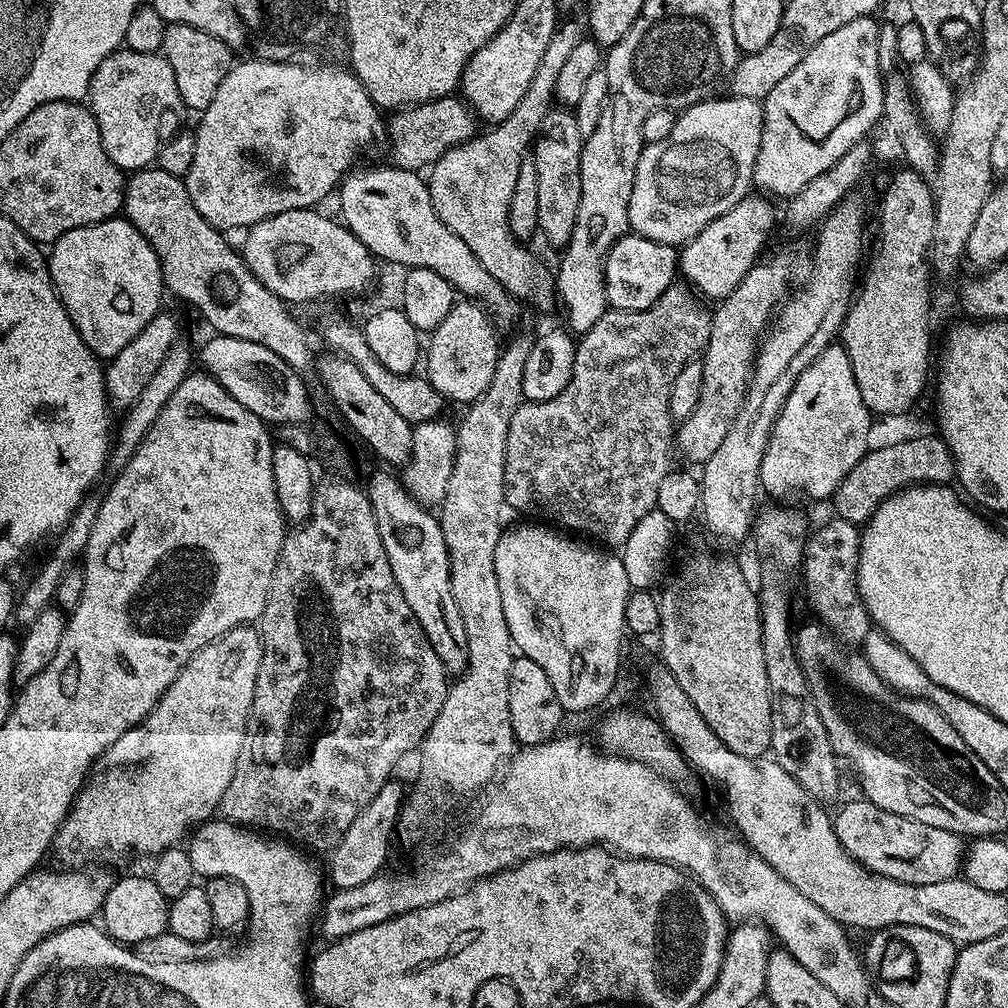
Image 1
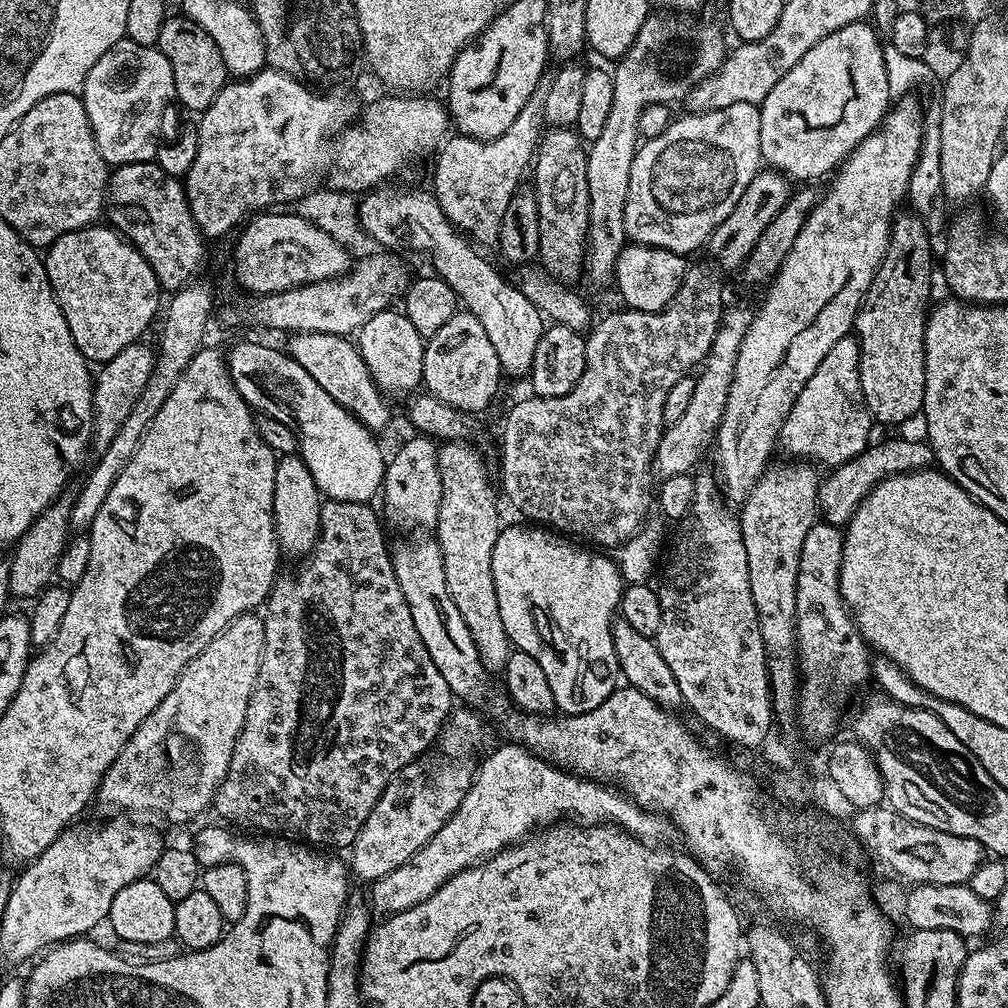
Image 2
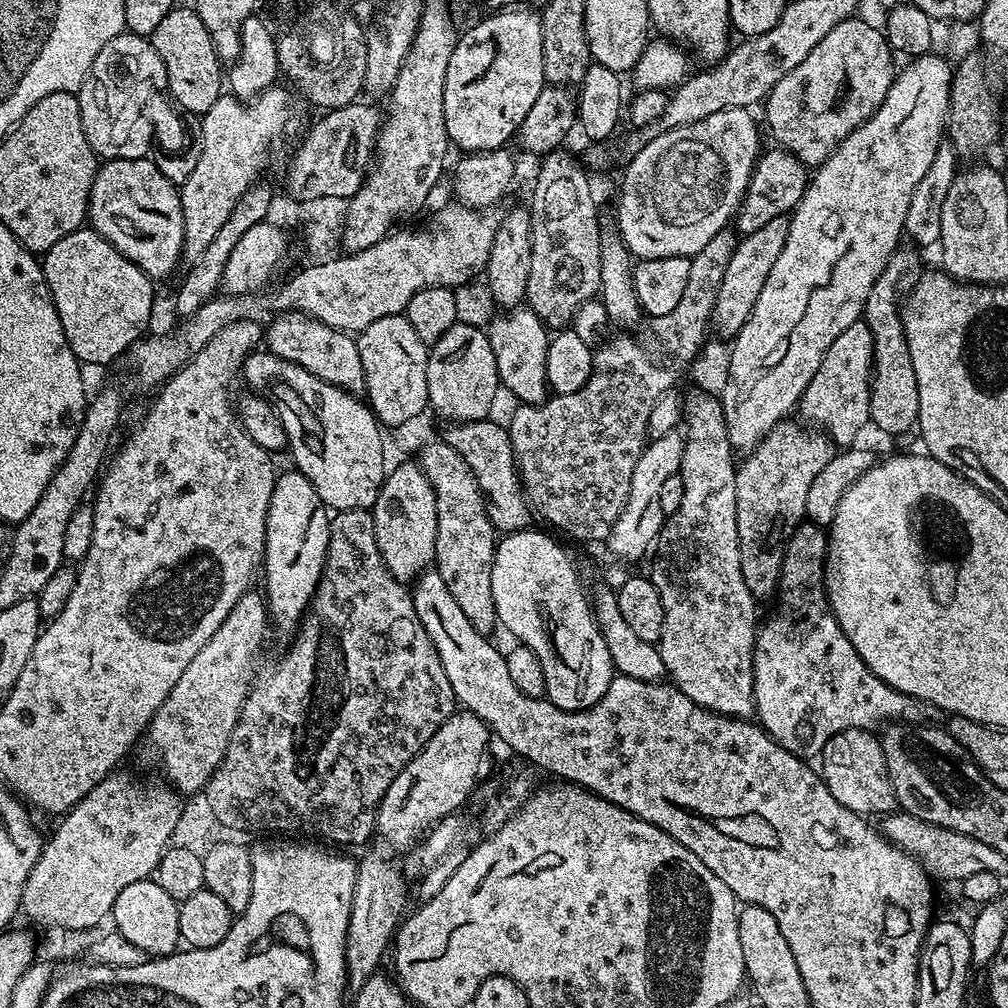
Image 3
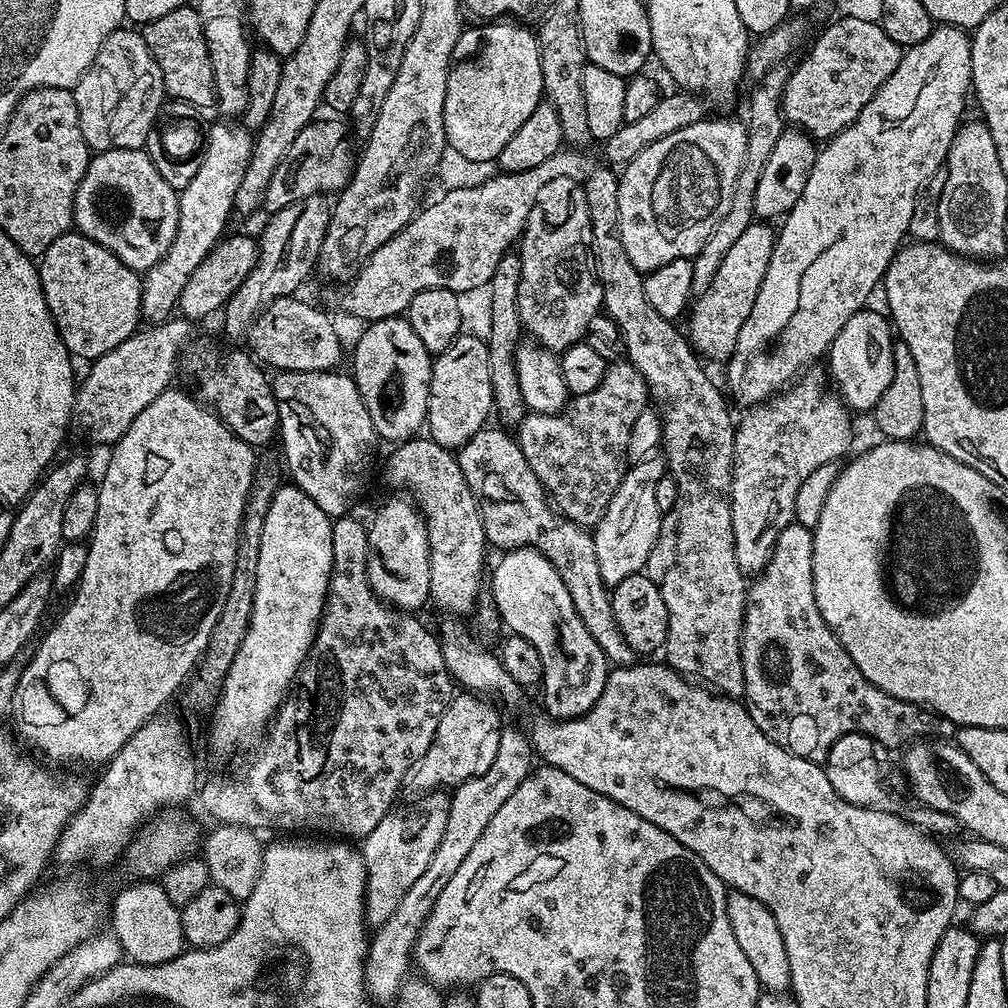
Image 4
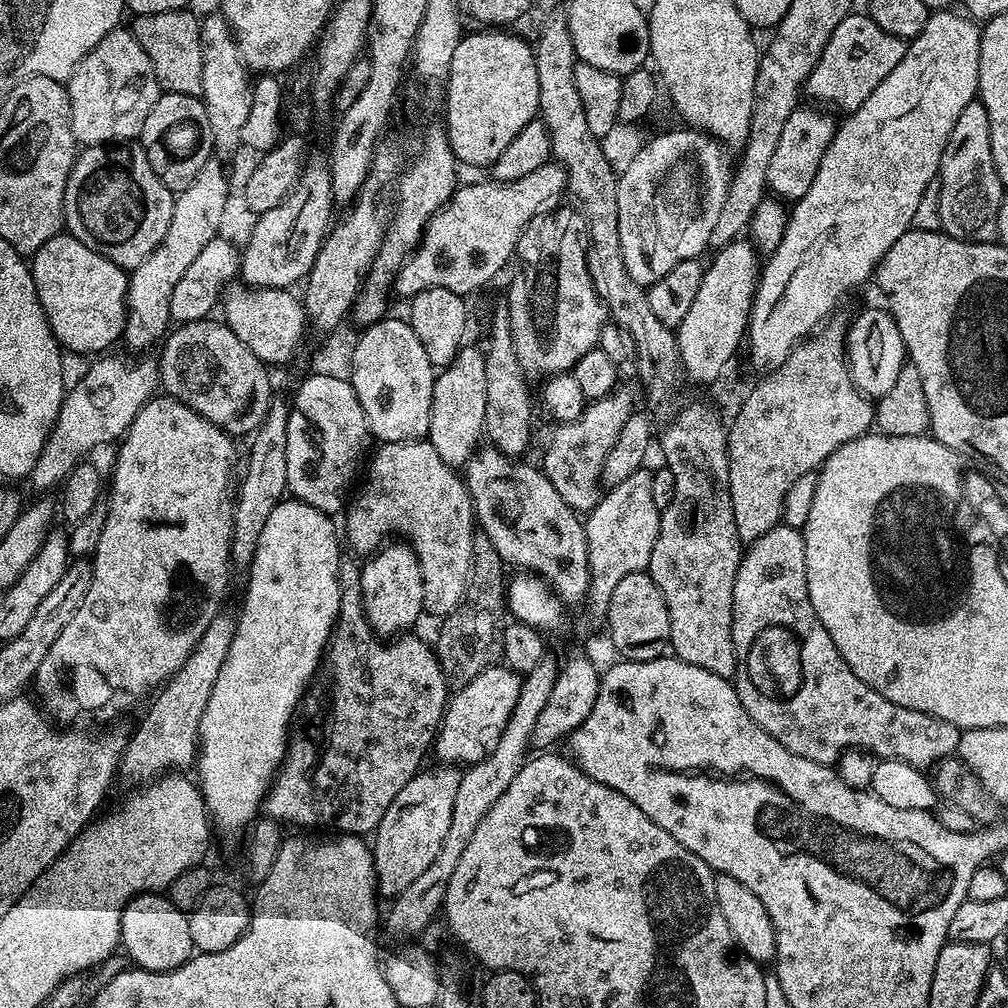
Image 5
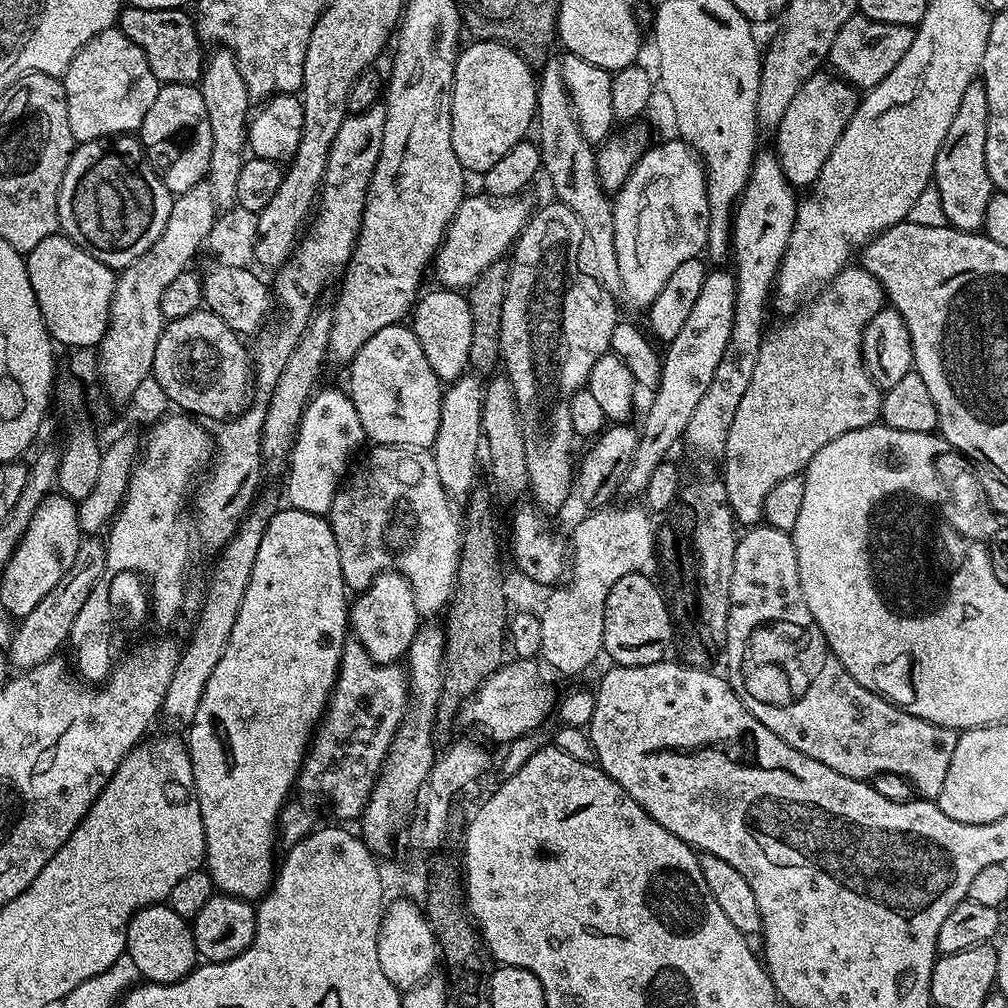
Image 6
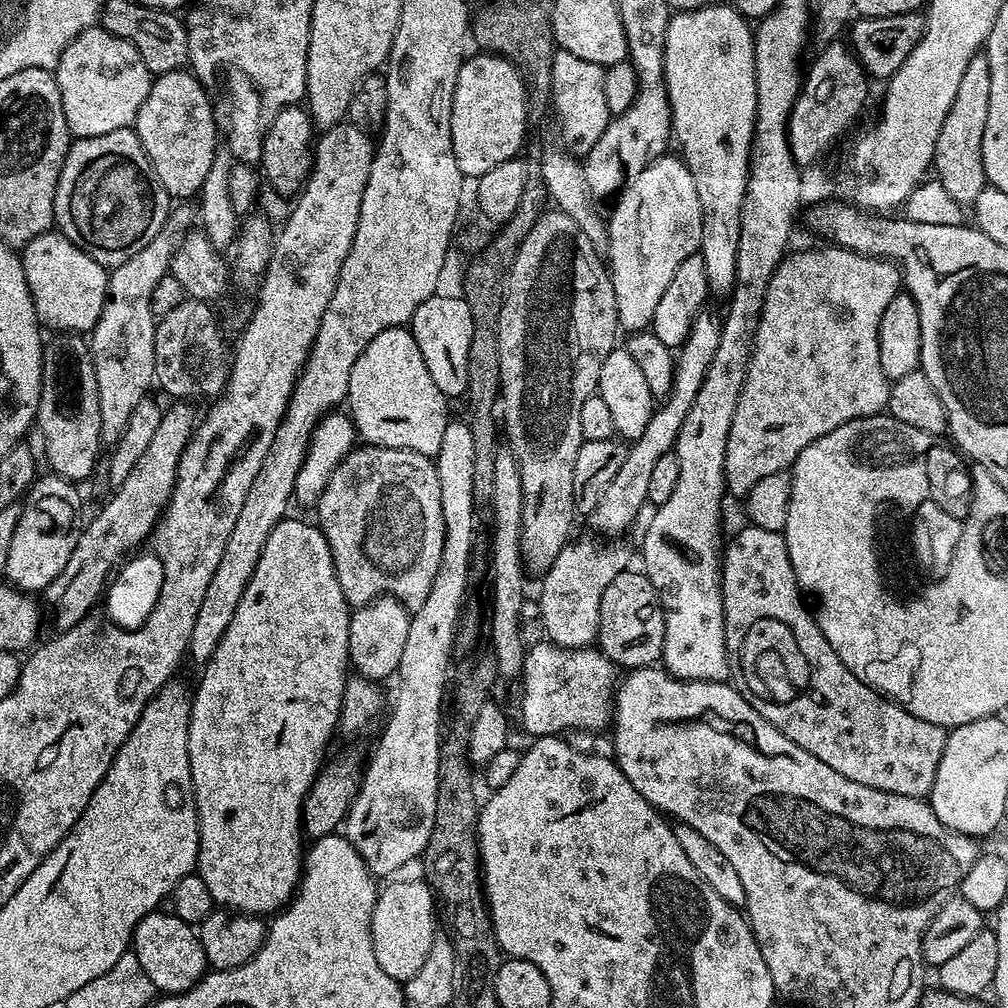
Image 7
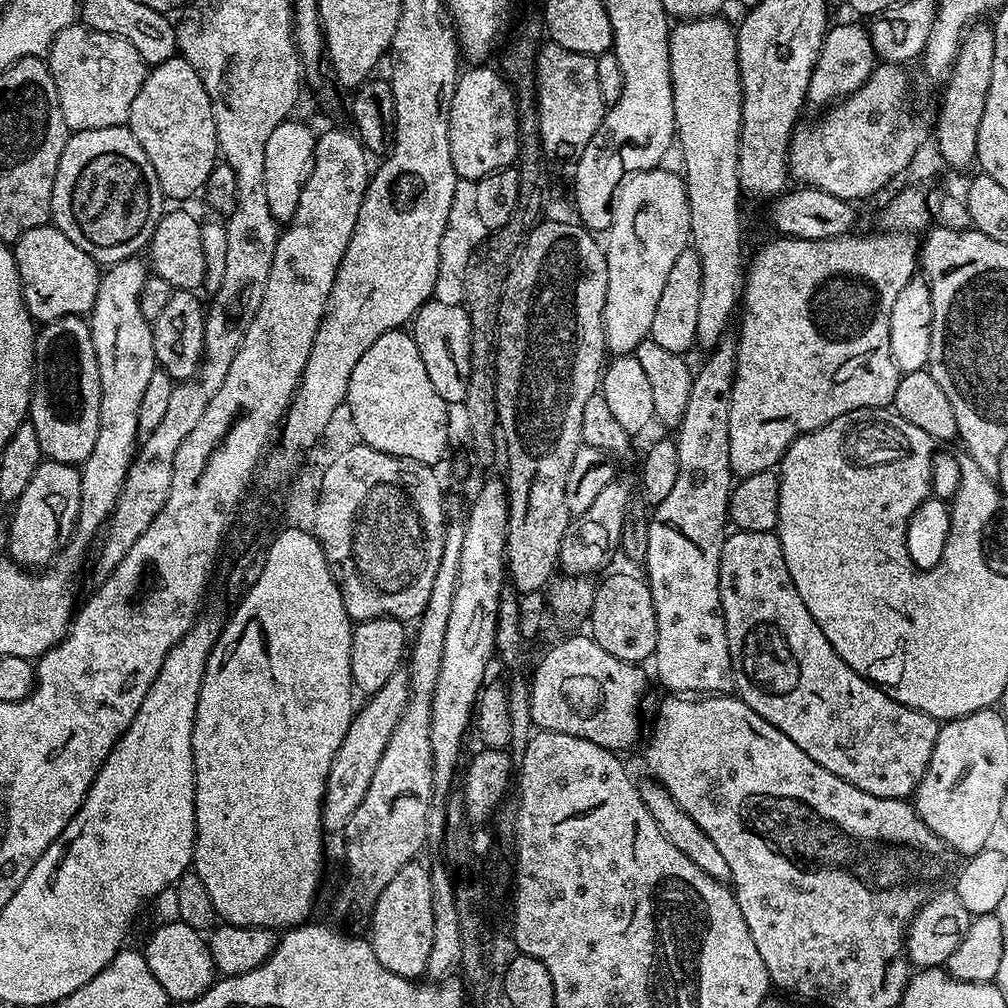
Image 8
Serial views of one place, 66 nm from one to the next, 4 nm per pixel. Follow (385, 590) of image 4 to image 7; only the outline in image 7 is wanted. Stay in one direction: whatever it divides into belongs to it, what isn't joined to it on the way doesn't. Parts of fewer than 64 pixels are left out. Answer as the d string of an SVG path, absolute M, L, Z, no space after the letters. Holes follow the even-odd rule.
M380 596L368 604L359 605L348 617L348 659L351 667L368 680L384 682L384 679L395 677L402 662L402 649L406 646L406 637L410 631L412 617L407 608L393 596Z

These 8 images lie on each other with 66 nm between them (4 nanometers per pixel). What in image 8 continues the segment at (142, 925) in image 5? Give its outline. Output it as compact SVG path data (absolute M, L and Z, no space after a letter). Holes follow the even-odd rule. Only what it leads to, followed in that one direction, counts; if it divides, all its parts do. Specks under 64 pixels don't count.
M172 918L169 924L158 925L153 930L148 945L143 946L142 953L150 972L158 978L158 983L165 990L169 1001L187 1002L198 998L218 979L207 939L183 924L179 918Z

